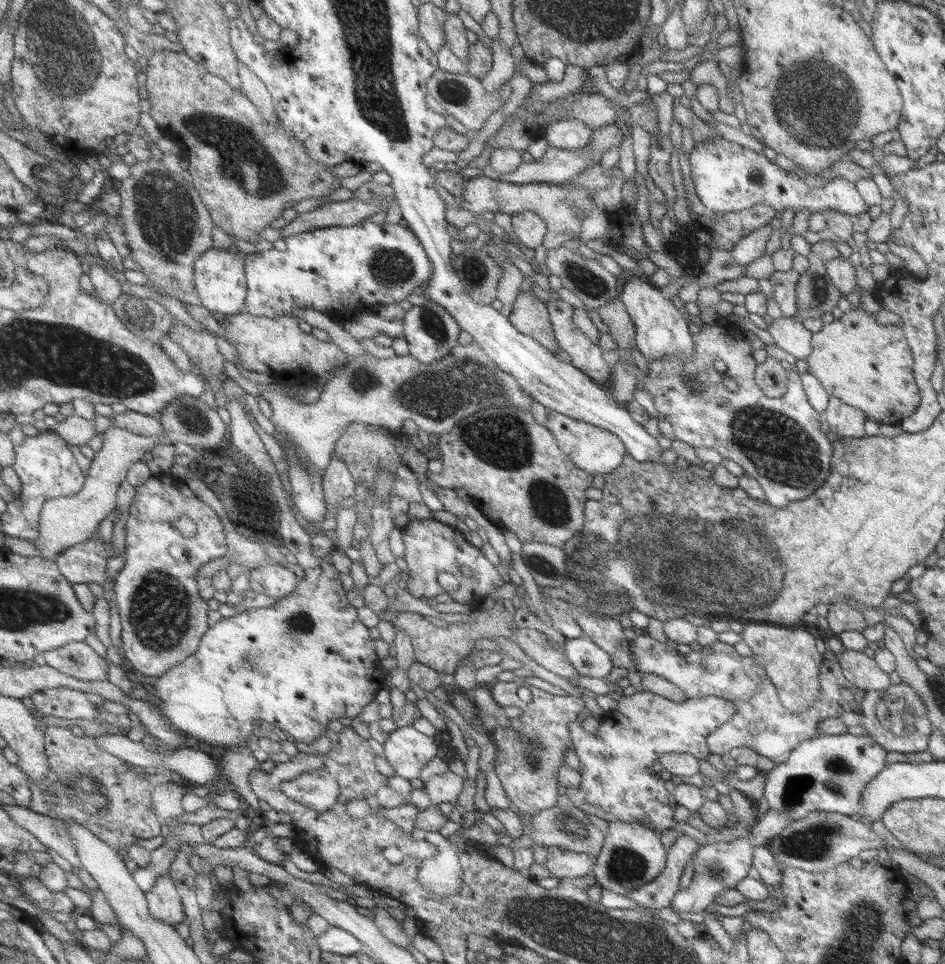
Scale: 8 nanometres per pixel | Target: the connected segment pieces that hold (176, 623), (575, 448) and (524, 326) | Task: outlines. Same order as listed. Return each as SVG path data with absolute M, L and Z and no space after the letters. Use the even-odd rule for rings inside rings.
M170 472L151 477L146 484L137 488L135 501L131 506L127 522L126 540L127 562L118 573L115 583L116 600L123 620L124 655L134 669L149 677L162 677L178 664L194 656L201 647L202 640L212 627L210 606L200 596L203 580L199 572L212 560L228 554L229 542L222 518L216 510L198 498L186 481ZM182 516L190 516L198 523L198 534L187 537L174 522Z
M548 409L547 412L548 421L545 427L554 435L558 447L570 457L578 469L593 477L598 474L606 476L622 464L622 459L627 452L618 435L597 425L573 419L554 410Z
M533 290L521 291L514 300L512 311L508 316L512 326L521 334L534 338L550 353L568 360L556 343L548 308Z

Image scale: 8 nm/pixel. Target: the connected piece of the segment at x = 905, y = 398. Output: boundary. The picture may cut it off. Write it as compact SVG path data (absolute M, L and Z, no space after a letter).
M856 308L844 313L840 319L830 324L823 324L818 333L812 334L811 353L805 358L808 364L807 373L816 376L822 388L829 396L841 400L844 404L858 408L864 412L867 420L876 424L898 425L906 416L910 416L920 404L921 391L915 383L913 375L913 358L903 329L888 324L882 326L876 321L875 314Z

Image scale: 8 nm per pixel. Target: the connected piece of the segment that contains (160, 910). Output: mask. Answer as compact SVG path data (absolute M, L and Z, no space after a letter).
M171 873L160 875L156 881L154 889L148 892L150 902L150 912L158 920L166 921L168 924L179 925L186 923L188 913L186 913L185 901L182 900L181 892L178 890L177 881Z

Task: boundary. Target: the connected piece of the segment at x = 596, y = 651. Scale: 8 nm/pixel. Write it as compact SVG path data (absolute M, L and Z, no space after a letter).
M580 636L567 639L564 646L568 662L579 676L604 680L611 673L613 662L610 654L594 644L593 640Z

